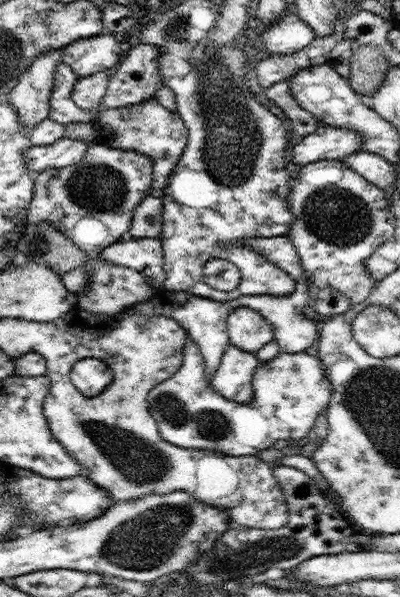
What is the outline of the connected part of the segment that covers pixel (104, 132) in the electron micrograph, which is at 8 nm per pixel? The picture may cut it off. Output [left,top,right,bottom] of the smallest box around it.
[93,97,188,192]

